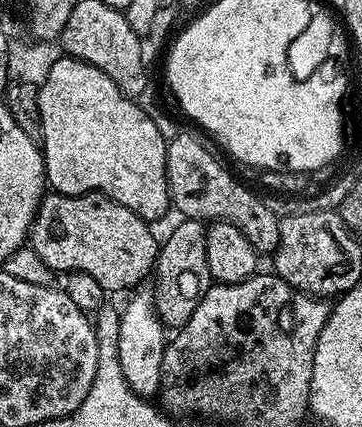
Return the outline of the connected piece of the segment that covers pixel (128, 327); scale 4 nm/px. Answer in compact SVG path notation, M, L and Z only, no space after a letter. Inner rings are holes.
M137 290L125 304L121 312L121 325L116 325L116 351L119 354L119 366L127 386L135 394L153 398L160 393L161 375L163 374L163 354L167 343L167 329L157 316L157 307L153 304L153 292ZM166 335L166 336L165 336Z

